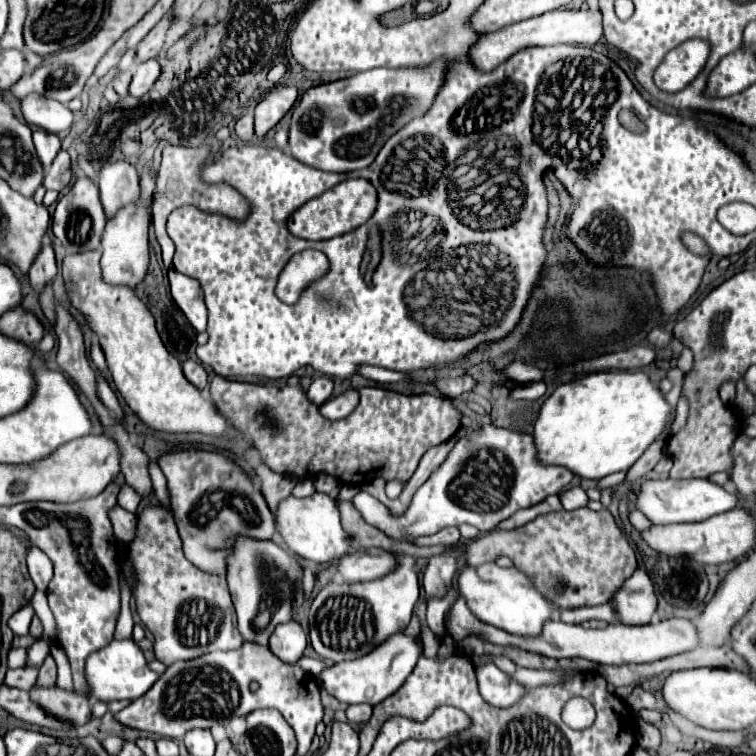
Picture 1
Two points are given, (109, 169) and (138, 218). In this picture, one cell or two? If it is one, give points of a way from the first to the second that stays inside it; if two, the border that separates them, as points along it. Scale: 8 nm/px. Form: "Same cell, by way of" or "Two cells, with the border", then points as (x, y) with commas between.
Two cells, with the border (107, 219), (114, 218), (114, 216), (122, 208), (128, 207), (129, 205), (135, 204), (137, 203), (137, 201), (139, 201), (140, 179)

